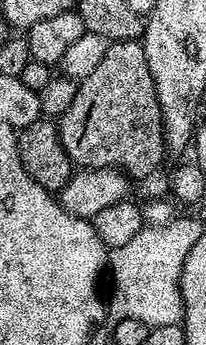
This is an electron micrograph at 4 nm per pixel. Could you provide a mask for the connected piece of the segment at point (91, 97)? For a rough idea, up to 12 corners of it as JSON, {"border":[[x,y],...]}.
{"border":[[139,41],[113,42],[59,115],[73,167],[144,178],[164,121]]}

